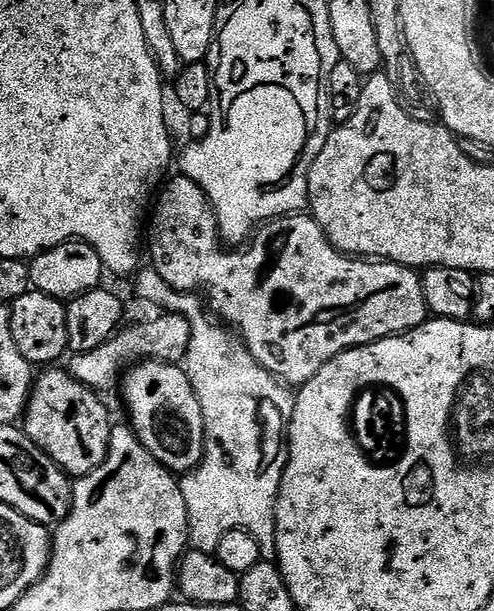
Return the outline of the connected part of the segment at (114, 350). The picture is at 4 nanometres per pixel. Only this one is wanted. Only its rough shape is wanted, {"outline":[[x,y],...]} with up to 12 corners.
{"outline":[[164,312],[76,353],[69,371],[96,391],[140,361],[182,362],[191,324]]}

